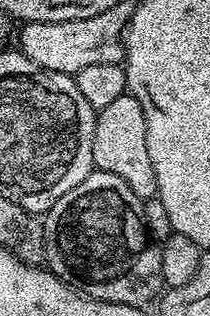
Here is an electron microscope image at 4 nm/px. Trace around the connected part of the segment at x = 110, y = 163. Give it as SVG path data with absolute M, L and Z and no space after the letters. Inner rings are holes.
M126 95L100 109L93 132L91 155L96 168L119 175L119 179L131 187L138 199L157 196L155 167L151 167L151 155L147 155L147 119L143 119L139 99Z

